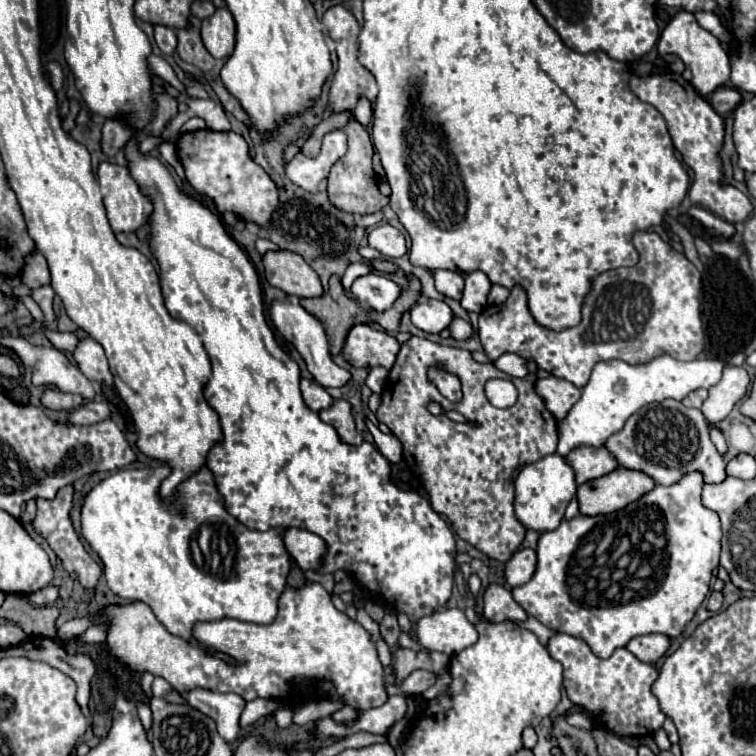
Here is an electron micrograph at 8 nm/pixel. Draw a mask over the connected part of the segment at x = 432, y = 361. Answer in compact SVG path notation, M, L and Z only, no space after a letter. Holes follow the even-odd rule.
M410 337L400 347L396 363L388 375L388 385L382 391L380 409L376 411L378 421L386 423L392 429L392 433L400 439L400 443L404 447L404 463L428 491L432 509L436 513L444 513L448 517L448 521L452 523L452 529L458 533L458 537L462 537L464 541L468 541L470 545L474 545L476 549L486 553L490 559L496 559L500 563L506 563L520 549L524 533L526 533L526 529L514 515L514 505L512 505L514 503L514 475L522 465L536 463L538 459L542 459L542 455L552 455L556 451L556 443L558 443L556 419L554 419L554 415L550 415L550 411L546 411L542 399L534 391L536 371L538 371L538 365L534 361L528 361L528 375L518 379L518 377L512 377L512 375L496 369L494 363L476 363L472 359L470 351L466 351L466 349L440 345L440 343L434 343L428 339L420 339L420 337ZM430 365L442 365L448 373L454 373L462 381L464 399L460 403L452 403L438 393L434 383L428 379ZM494 377L508 379L516 385L518 401L512 407L498 409L488 403L488 399L484 395L484 385L488 379L494 379ZM432 401L440 403L444 413L458 411L476 425L454 423L444 413L432 415L428 411L428 403L432 403Z

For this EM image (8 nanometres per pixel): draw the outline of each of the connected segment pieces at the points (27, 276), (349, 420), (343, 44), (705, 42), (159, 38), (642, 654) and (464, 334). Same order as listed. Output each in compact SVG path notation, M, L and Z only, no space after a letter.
M34 253L26 259L22 283L26 283L28 287L42 287L50 283L50 271L48 271L46 259L40 253Z
M338 399L338 401L334 401L332 407L322 409L318 415L320 415L320 419L324 423L328 423L328 425L332 425L336 429L342 443L348 443L348 445L360 445L362 443L362 437L356 431L352 409L350 409L348 401Z
M336 5L332 9L328 9L322 17L322 23L328 29L328 35L334 39L336 43L336 53L338 53L338 69L334 73L332 85L330 85L330 95L328 95L328 103L326 109L330 113L344 113L344 111L354 111L356 103L360 97L366 97L370 103L374 103L376 95L378 95L378 85L374 75L362 67L362 63L358 61L358 33L360 33L360 25L354 19L354 15L350 11L346 11L342 5Z
M676 13L676 17L666 25L666 29L660 35L658 51L670 51L684 61L684 65L692 71L692 85L698 93L712 93L730 81L730 59L726 51L714 35L710 35L706 29L698 25L692 13Z
M156 25L154 27L154 37L156 37L156 45L160 47L160 51L164 55L172 55L176 51L178 39L176 39L176 31L164 25Z
M640 635L634 637L626 649L644 663L656 663L670 649L670 637L666 635Z
M454 317L452 323L450 323L450 333L452 333L454 339L464 341L464 339L468 339L472 335L472 327L470 327L468 321L464 321L460 317Z

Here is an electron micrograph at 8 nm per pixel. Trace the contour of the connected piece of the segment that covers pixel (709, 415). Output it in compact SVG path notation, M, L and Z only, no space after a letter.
M726 363L722 379L708 389L708 397L702 405L702 413L708 425L716 425L728 417L732 407L746 395L750 377L744 367Z

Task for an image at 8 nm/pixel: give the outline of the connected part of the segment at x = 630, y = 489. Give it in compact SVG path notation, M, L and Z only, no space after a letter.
M614 469L612 473L582 483L576 499L582 515L608 515L624 509L654 489L654 479L646 473L630 469Z

